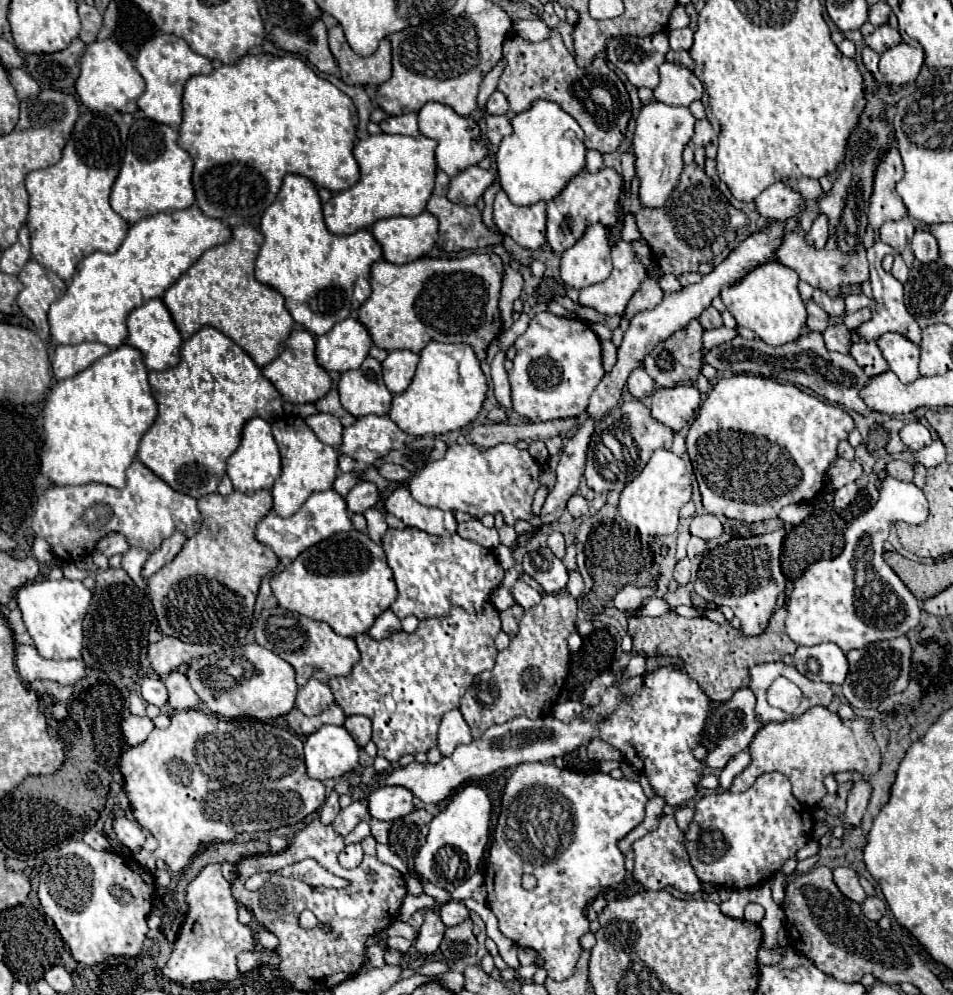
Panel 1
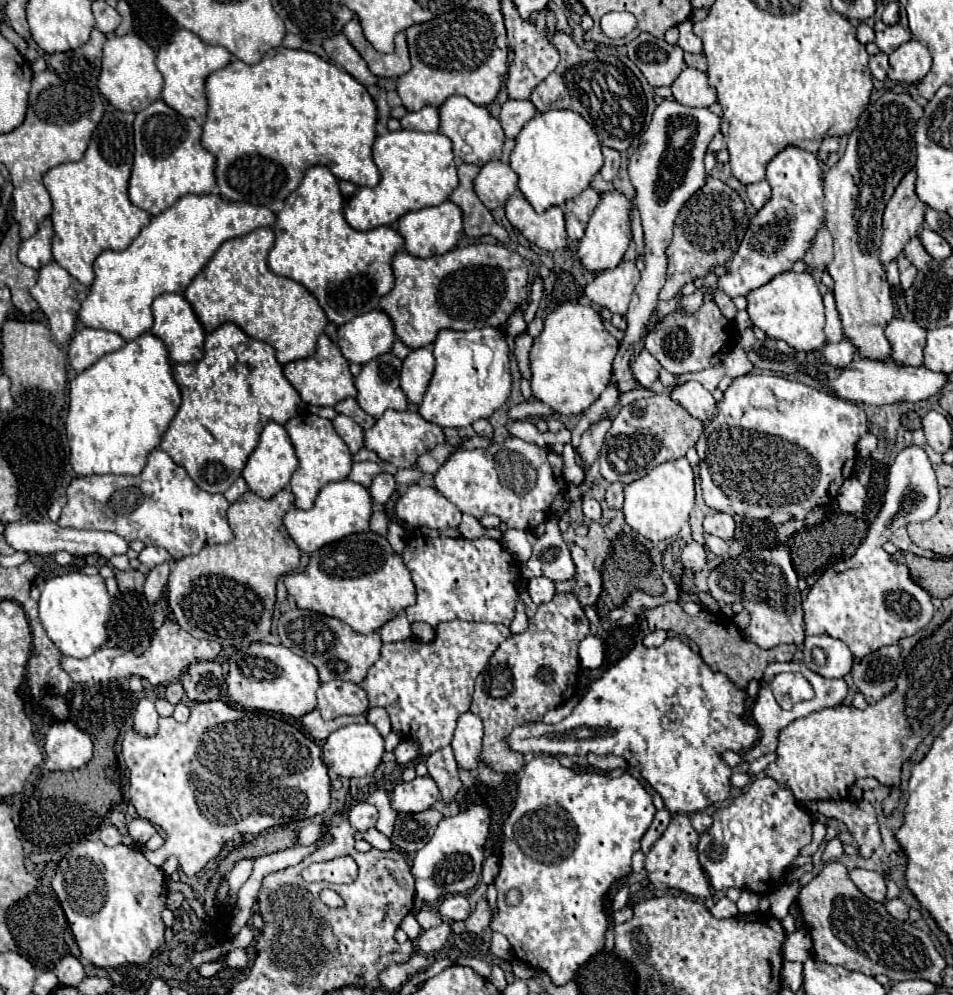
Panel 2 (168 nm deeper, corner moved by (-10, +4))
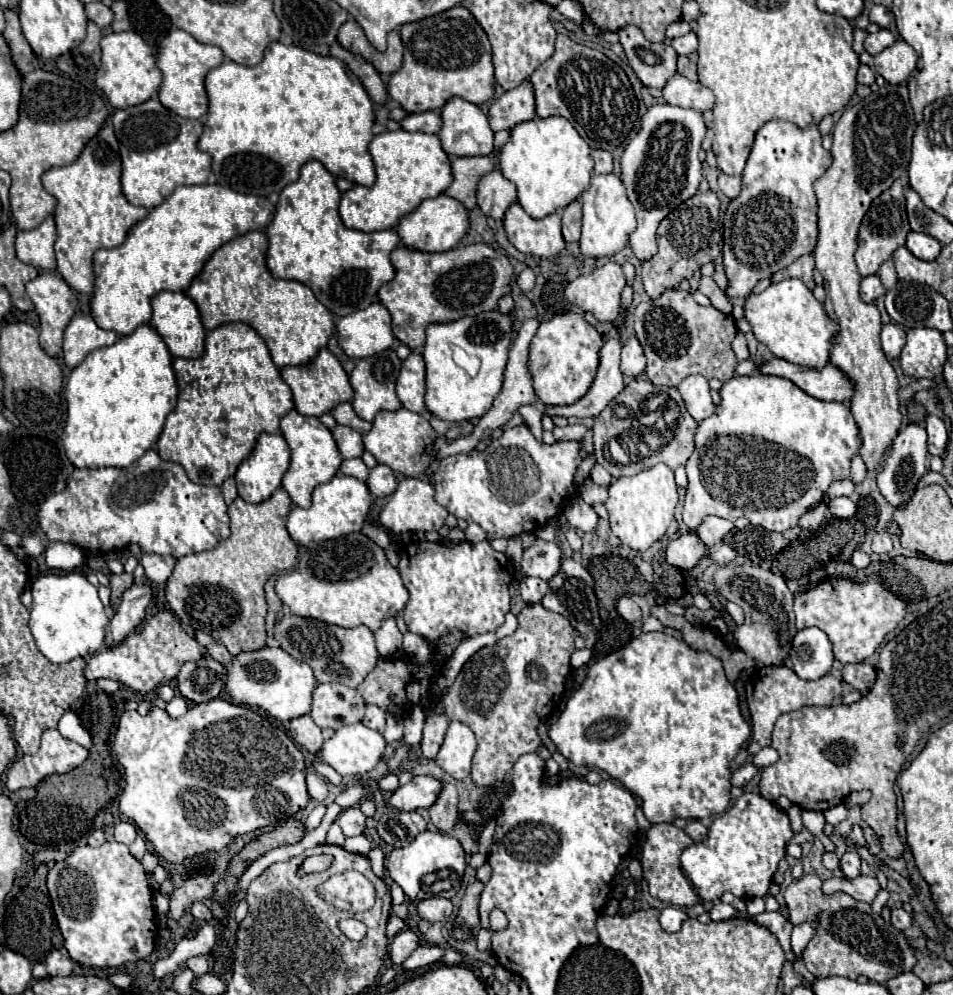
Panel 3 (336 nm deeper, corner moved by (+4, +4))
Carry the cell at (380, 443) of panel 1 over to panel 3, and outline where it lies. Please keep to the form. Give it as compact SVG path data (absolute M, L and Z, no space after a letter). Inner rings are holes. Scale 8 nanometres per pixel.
M409 409L379 411L373 421L373 429L367 435L363 435L365 449L373 453L379 463L385 463L395 473L401 473L407 477L417 477L427 471L429 463L435 457L435 451L433 451L435 439L437 439L437 433L429 425L429 421L423 415L413 413Z

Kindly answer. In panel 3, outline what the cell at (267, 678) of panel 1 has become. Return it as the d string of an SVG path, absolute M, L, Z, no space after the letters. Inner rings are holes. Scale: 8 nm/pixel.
M263 647L261 651L249 651L237 655L229 665L225 679L225 689L229 691L235 703L261 707L279 721L291 721L295 717L307 715L311 711L311 695L315 687L317 679L307 663L291 657L283 649L273 649L273 647Z

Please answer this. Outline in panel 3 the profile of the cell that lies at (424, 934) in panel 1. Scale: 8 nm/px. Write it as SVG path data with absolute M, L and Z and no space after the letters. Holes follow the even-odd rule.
M401 931L397 933L389 943L389 959L393 963L393 969L401 969L403 961L419 947L419 939L413 931Z

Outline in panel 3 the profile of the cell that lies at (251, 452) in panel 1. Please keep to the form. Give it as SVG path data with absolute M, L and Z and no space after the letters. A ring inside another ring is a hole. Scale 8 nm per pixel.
M263 433L257 439L257 445L253 449L253 455L249 459L245 459L239 465L237 473L235 473L239 497L245 499L247 503L263 503L265 499L269 499L281 487L281 479L283 479L289 463L291 463L291 449L289 449L287 441L283 439L283 435Z

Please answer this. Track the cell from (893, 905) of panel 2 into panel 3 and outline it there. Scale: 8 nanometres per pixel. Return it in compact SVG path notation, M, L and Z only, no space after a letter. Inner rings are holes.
M891 909L891 921L893 921L893 927L899 929L899 931L905 931L913 925L913 915L907 913L905 909Z

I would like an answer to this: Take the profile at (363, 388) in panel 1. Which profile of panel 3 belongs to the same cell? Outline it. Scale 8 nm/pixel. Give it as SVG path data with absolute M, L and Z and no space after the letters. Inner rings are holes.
M389 349L385 355L361 359L351 373L351 385L355 391L353 409L365 421L373 421L383 409L401 409L401 401L395 395L401 359L397 357L395 349Z

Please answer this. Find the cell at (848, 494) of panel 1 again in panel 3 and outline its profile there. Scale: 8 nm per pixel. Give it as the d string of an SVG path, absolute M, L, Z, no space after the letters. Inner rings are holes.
M839 497L839 499L833 499L829 503L829 511L837 519L849 519L849 517L855 515L857 507L855 507L855 503L849 497Z

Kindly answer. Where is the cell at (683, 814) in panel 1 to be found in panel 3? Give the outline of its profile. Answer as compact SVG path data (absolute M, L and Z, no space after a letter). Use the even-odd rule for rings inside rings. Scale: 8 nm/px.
M689 821L687 827L685 827L685 833L695 841L695 843L701 843L707 839L707 827L701 823L701 821Z

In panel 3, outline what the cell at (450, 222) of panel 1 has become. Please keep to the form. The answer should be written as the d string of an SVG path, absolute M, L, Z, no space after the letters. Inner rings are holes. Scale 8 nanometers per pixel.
M491 155L485 157L455 157L453 159L453 183L445 191L449 197L459 199L467 209L477 203L477 183L483 175L497 169Z

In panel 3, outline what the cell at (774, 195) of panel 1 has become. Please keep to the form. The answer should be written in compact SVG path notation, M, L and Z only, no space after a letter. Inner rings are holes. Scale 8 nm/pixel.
M721 173L719 175L719 189L729 197L729 199L735 199L741 191L741 179L739 177L733 177L733 175L727 175L727 173Z

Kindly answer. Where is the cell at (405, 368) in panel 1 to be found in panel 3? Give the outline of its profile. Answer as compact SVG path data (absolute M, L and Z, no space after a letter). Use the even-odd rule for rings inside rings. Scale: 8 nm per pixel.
M411 353L401 367L397 379L397 397L405 409L429 417L425 407L425 363L419 353Z

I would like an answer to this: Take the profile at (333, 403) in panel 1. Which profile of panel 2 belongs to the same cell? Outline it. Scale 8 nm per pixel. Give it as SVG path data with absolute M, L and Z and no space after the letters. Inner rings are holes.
M347 397L347 399L339 401L333 409L335 409L337 413L343 413L343 415L351 417L351 419L353 419L355 423L359 423L363 429L369 429L369 427L375 423L375 419L373 419L371 415L367 415L367 413L357 405L357 401L355 401L353 397Z

